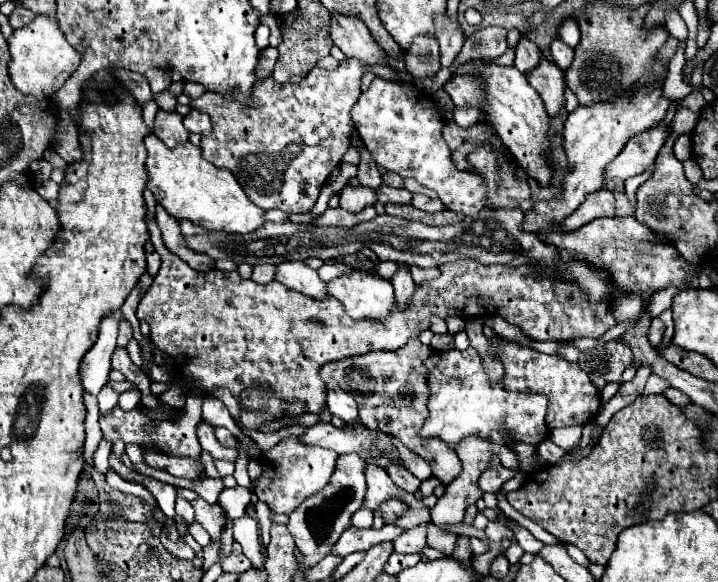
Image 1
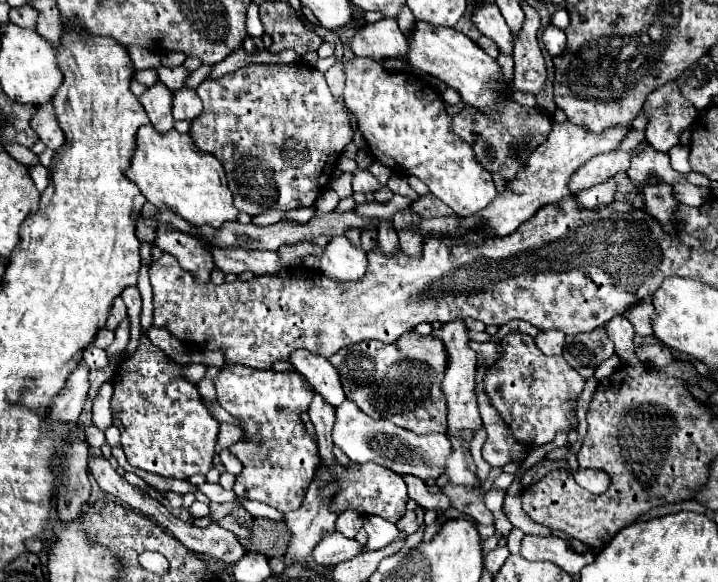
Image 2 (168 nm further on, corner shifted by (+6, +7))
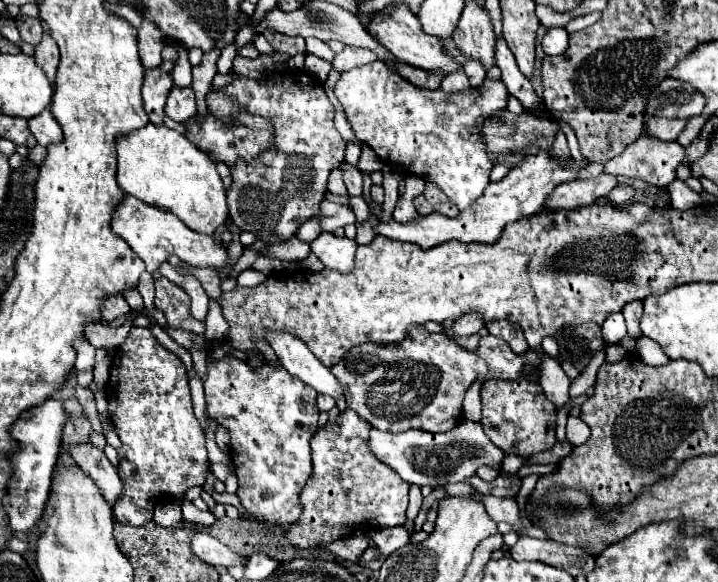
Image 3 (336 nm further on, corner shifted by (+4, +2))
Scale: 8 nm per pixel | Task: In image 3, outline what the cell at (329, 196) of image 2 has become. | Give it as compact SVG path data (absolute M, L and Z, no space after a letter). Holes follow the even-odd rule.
M316 215L316 217L312 217L308 223L304 223L304 225L298 229L296 235L298 235L302 241L308 241L308 243L310 243L314 237L320 235L320 231L322 231L322 229L320 229L320 215Z

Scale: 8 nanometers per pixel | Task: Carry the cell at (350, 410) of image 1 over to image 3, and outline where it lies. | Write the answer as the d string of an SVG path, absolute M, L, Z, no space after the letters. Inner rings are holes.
M272 333L268 341L276 351L282 367L292 377L304 381L306 385L312 385L318 393L330 395L334 399L344 393L340 381L332 375L332 371L324 363L320 363L320 359L316 359L298 337L292 337L288 333Z

